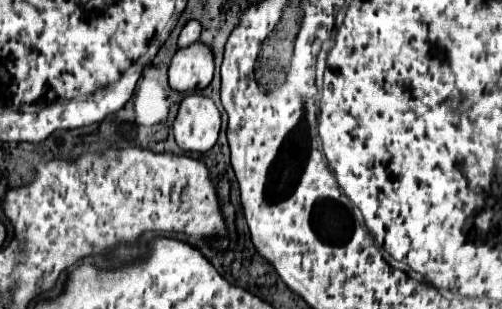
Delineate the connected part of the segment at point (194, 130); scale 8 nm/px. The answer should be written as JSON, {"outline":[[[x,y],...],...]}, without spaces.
{"outline":[[[187,95],[181,101],[173,133],[177,145],[187,153],[205,153],[217,143],[221,115],[215,103],[203,95]]]}

